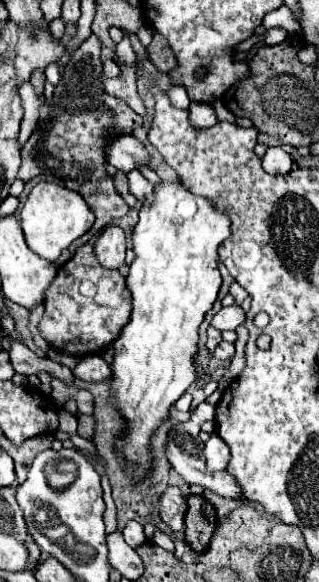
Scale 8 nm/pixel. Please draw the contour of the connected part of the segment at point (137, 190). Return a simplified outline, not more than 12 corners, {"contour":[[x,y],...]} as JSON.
{"contour":[[130,171],[130,191],[138,199],[148,199],[154,185],[140,171]]}

